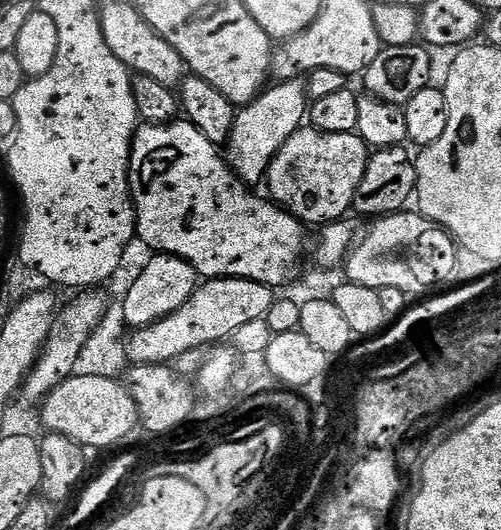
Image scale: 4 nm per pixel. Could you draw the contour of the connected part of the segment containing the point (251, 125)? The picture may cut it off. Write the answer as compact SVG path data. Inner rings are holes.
M304 79L273 82L236 113L227 143L227 160L237 177L250 186L264 181L269 164L279 154L283 142L306 123L309 114L309 89ZM273 84L273 85L272 85ZM229 150L229 152L228 152Z

